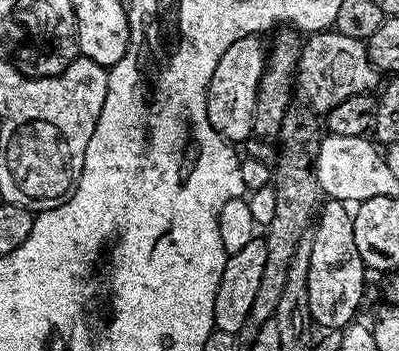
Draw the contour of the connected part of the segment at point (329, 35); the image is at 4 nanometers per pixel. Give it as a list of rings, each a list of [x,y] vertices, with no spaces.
[[[330,29],[310,34],[304,40],[301,55],[298,57],[295,87],[298,92],[301,90],[300,98],[314,111],[328,113],[345,98],[376,92],[377,78],[379,72],[369,60],[366,40],[343,37],[343,33]]]

